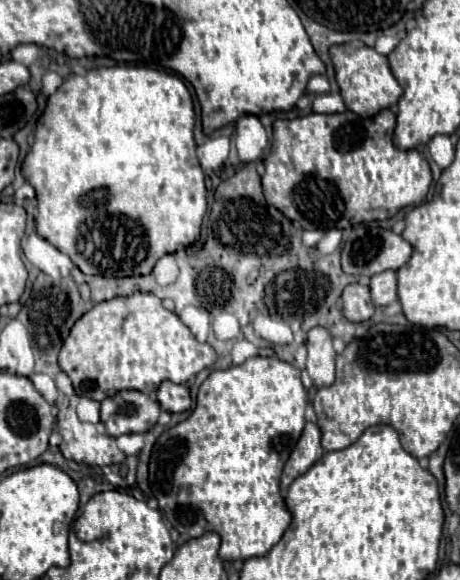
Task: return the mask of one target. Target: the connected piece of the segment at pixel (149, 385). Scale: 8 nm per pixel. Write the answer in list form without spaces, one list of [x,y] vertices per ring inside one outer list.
[[[135,293],[131,297],[113,297],[109,301],[97,303],[91,311],[87,311],[75,325],[69,337],[63,343],[59,353],[59,367],[73,381],[75,393],[89,397],[93,401],[103,401],[109,395],[115,395],[125,389],[135,389],[141,393],[155,393],[161,381],[187,383],[203,369],[211,367],[217,359],[215,349],[209,343],[199,343],[189,327],[169,309],[163,307],[161,299],[153,293]]]

